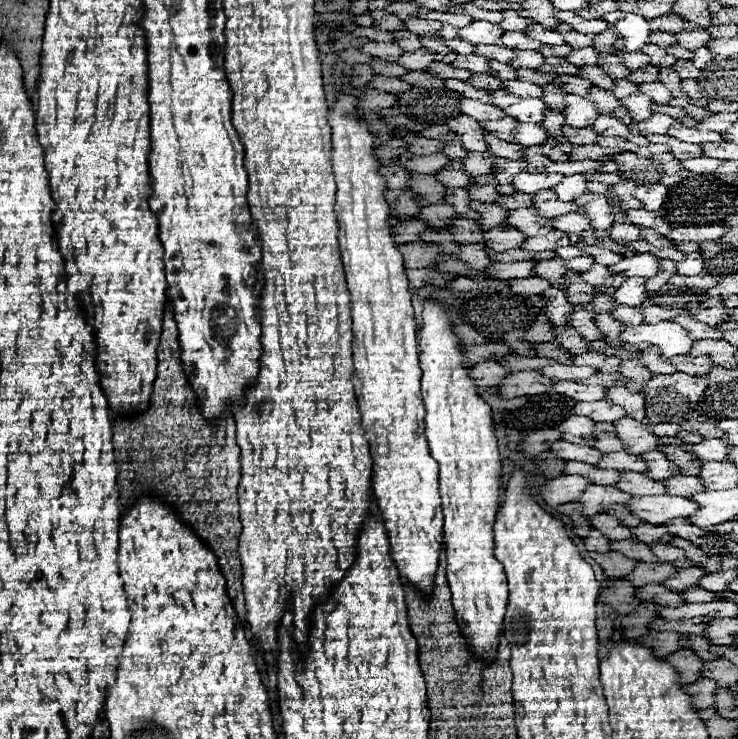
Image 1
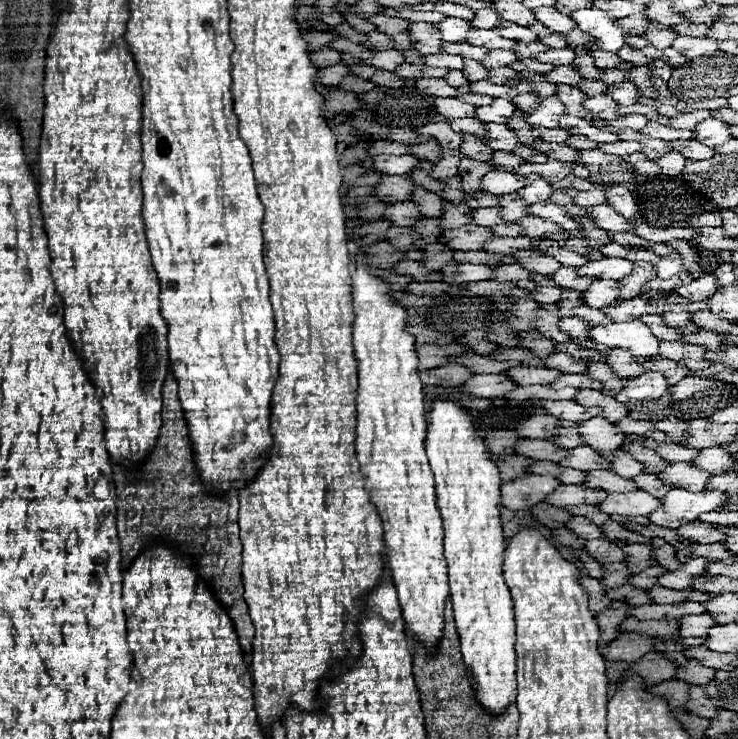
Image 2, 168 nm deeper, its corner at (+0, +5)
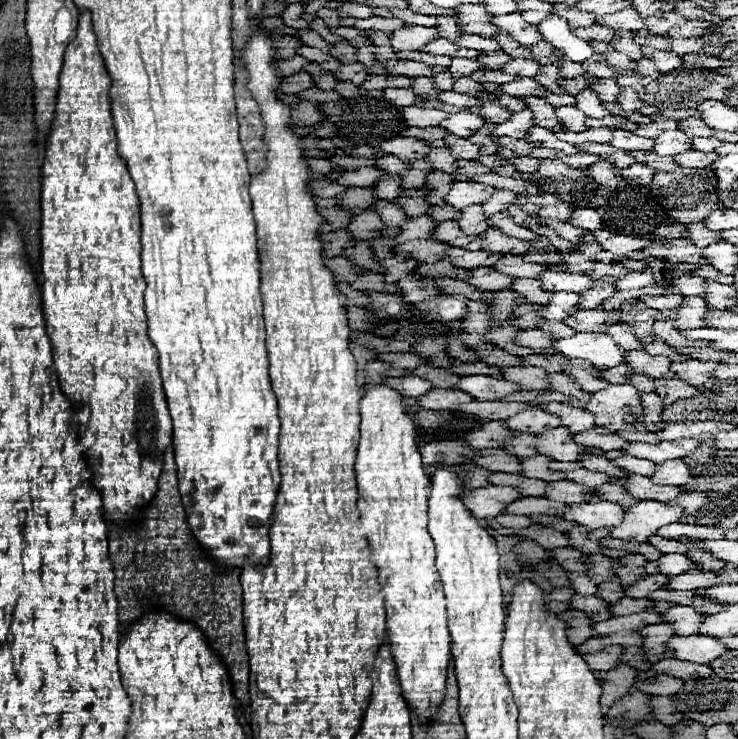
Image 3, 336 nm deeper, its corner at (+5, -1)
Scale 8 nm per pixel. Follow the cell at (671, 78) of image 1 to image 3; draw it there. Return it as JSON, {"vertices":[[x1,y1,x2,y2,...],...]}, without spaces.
{"vertices":[[594,79,590,85,606,103,616,103,620,97,620,85,616,79]]}

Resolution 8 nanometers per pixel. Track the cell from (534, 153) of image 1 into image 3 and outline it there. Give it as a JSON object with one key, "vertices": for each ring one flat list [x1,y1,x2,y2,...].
{"vertices":[[458,161,458,171,454,173,456,179,472,179,474,175,488,173,490,167,478,163,478,161]]}

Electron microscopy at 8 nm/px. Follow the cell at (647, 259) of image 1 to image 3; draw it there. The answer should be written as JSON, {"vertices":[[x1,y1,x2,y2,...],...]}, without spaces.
{"vertices":[[550,269,538,277,542,281,542,287,546,291,578,291,584,293,594,287,594,279,586,273,568,273,568,271,558,271]]}

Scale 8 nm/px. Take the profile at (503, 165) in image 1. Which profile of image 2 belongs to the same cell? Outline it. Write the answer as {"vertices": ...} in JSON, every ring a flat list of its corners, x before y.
{"vertices":[[463,159,459,163,459,177,461,177,461,185,465,194,471,194,479,191,479,183,481,177,485,173,489,173,493,169,491,163,483,163,483,161,473,161,473,159]]}

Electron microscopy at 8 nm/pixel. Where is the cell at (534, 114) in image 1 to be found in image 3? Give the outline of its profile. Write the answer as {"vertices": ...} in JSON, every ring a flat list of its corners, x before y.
{"vertices":[[460,111,460,113,454,113,450,115,444,123,440,123,440,127,448,129,450,133,454,135,460,135,460,137,472,137,478,129,482,129,486,125,486,119,480,117,478,113,472,113,472,111]]}

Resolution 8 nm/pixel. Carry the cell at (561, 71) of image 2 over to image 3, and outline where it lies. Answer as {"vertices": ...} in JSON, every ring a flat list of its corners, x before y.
{"vertices":[[520,77,512,83,506,83,506,85,502,85,502,91,508,95,516,95,516,97,528,97,528,95,544,97,548,93,548,89,544,85,540,85,536,79,530,79,530,77]]}

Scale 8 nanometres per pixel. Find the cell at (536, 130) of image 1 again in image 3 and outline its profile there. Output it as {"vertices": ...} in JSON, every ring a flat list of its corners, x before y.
{"vertices":[[448,135,446,145,452,149,456,159,478,159,478,157,482,157,482,147,472,143,468,137]]}

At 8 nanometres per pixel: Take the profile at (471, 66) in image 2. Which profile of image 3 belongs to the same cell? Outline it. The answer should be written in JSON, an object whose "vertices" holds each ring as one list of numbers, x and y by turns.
{"vertices":[[438,69,438,71,434,73,434,79,436,79,436,87,438,87,440,91,450,91,450,89,454,89,456,79,454,79,454,75,452,75,448,69]]}

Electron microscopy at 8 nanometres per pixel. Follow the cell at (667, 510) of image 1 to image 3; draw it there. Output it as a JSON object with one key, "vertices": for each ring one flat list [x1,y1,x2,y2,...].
{"vertices":[[612,501,578,503,578,505,570,505,570,509,564,513,564,519,576,521,578,525,584,525,588,529,616,527,624,521,624,517,626,517,626,507]]}

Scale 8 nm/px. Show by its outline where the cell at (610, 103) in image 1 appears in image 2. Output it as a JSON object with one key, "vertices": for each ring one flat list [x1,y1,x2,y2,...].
{"vertices":[[557,85,555,95,559,97,561,103,567,105,567,115,575,115,575,117,583,117,587,119,591,113,583,107,583,101,587,99,577,87,571,85]]}

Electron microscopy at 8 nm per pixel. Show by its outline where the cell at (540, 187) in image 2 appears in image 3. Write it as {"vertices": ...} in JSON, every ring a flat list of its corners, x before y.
{"vertices":[[500,189,500,191,496,191,488,201,484,201,484,213,486,213,486,215,494,215,494,213,498,213,498,211,504,211,504,209,508,209,518,197,520,197,520,195,514,193,514,191,504,191,504,189]]}

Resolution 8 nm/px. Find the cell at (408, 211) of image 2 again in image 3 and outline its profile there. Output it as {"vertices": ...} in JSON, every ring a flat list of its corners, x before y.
{"vertices":[[370,209,358,213,356,219,354,219,354,223,348,225,348,231,350,231,356,239,366,239,366,241,380,237,380,235,382,235,382,233,380,233,382,229,386,229,384,221,380,219,380,215,378,215,376,211,370,211]]}

